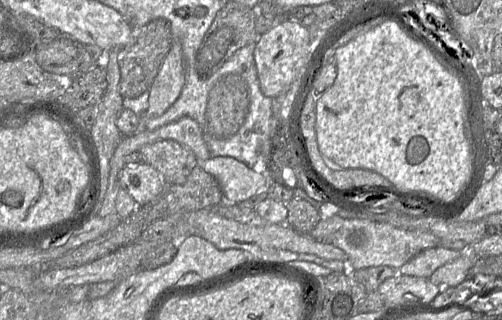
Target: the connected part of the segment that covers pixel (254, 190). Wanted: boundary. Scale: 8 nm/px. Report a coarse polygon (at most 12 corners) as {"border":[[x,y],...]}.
{"border":[[216,156],[197,165],[216,179],[228,203],[263,191],[265,177],[235,158]]}

